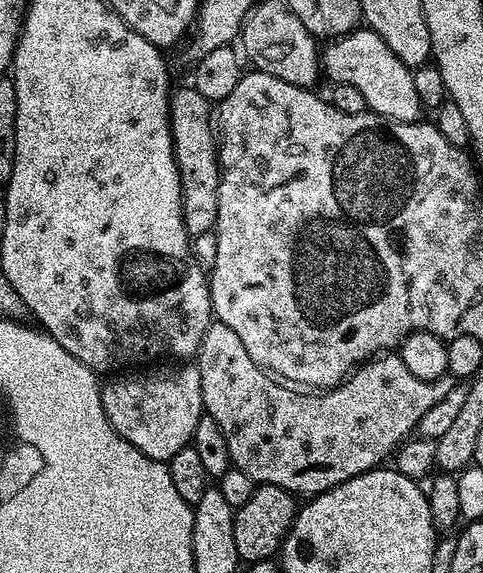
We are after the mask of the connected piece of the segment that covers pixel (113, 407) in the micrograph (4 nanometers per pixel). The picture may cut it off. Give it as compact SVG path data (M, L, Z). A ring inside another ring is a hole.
M174 362L171 368L154 368L151 372L130 370L125 374L115 375L101 385L102 405L106 411L108 422L136 450L140 450L148 458L169 462L182 448L187 447L194 439L196 422L204 415L202 407L202 391L200 390L200 370L194 362Z

